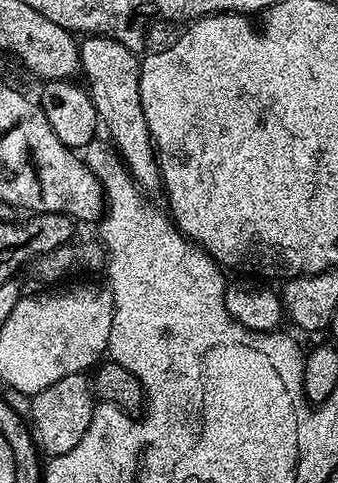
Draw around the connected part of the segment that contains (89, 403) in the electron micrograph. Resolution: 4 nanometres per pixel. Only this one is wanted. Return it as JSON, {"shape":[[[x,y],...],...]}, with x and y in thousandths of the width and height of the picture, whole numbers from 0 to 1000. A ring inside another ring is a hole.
{"shape":[[[246,772],[160,789],[157,797],[92,820],[92,834],[86,865],[92,901],[104,907],[107,921],[130,934],[130,944],[139,946],[204,938],[204,930],[216,930],[228,913],[251,905],[287,841],[287,828],[272,810],[272,787]]]}

